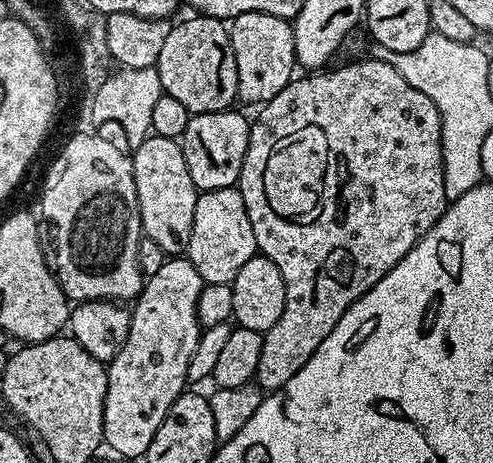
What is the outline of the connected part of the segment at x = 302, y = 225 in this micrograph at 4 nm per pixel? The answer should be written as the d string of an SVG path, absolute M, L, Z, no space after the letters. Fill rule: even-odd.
M354 61L351 65L342 65L339 69L327 68L325 71L314 71L309 75L299 76L291 80L289 85L280 91L280 95L267 101L257 110L258 118L253 118L248 139L248 151L244 155L242 170L238 176L237 189L244 199L244 207L248 211L248 220L252 222L252 235L256 235L258 253L269 258L276 267L280 267L280 275L284 279L286 298L284 299L284 315L272 323L272 327L262 338L260 363L258 364L257 384L266 391L281 391L287 383L308 363L308 359L320 347L320 343L336 327L340 315L348 311L348 307L356 299L360 299L373 285L380 283L404 255L442 218L442 212L448 204L444 195L444 167L442 166L442 124L436 111L436 103L424 95L424 91L416 91L386 61Z

